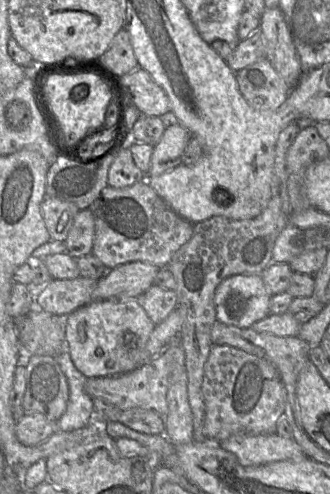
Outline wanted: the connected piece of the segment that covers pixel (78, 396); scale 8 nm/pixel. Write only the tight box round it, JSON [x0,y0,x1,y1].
[56,351,95,432]

